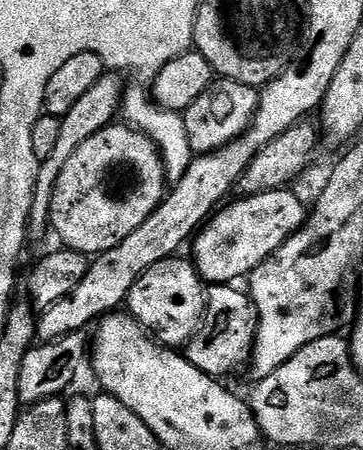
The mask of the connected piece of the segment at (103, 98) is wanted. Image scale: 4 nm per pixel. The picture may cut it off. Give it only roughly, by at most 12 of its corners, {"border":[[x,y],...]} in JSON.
{"border":[[106,72],[60,119],[39,159],[29,235],[49,233],[54,188],[70,156],[113,125],[125,79]]}

